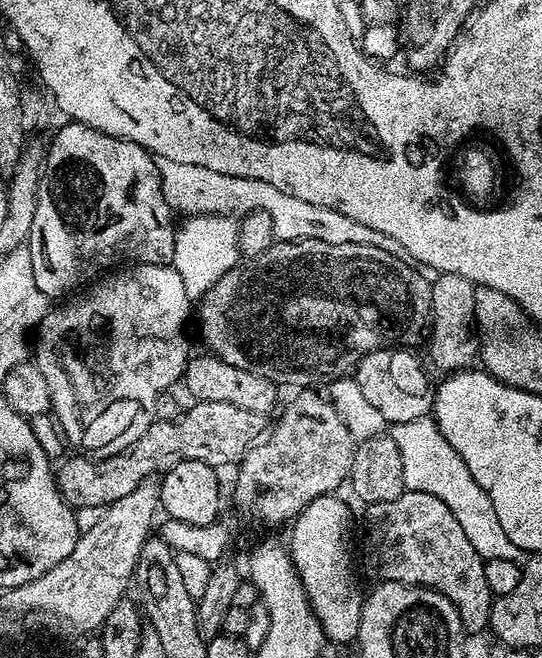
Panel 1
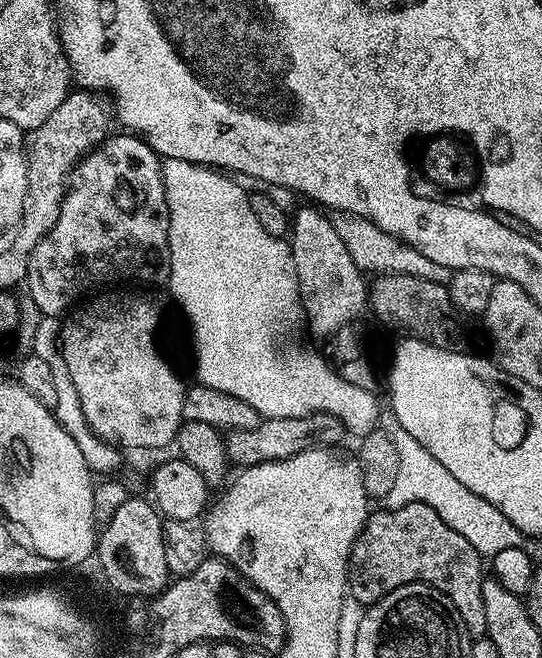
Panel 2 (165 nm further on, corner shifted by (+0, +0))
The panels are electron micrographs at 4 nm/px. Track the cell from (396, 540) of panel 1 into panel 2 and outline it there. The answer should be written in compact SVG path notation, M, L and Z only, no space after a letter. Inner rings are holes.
M410 502L401 508L393 508L391 510L383 510L384 512L373 511L365 522L364 528L360 531L360 537L354 542L352 553L348 559L348 590L347 595L353 600L357 600L359 604L370 605L376 604L383 596L390 594L395 588L401 588L403 584L428 584L432 588L436 588L446 598L450 598L452 605L458 610L458 614L464 620L464 625L468 631L469 637L484 638L487 637L486 630L486 602L482 602L482 582L486 579L486 568L482 563L482 557L478 550L474 550L474 546L470 546L470 542L466 542L466 538L462 538L462 534L458 534L458 530L450 530L450 526L446 526L446 522L442 522L442 518L438 518L438 510L434 510L430 506L426 506L422 502Z

